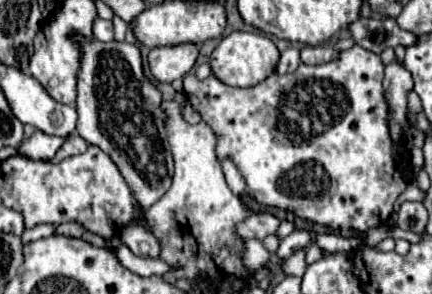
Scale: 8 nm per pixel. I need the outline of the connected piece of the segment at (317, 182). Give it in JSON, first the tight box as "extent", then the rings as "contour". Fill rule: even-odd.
{"extent":[183,47,407,231],"contour":[[[353,47],[343,51],[339,59],[323,65],[301,63],[295,73],[273,73],[263,83],[247,89],[229,87],[215,75],[199,81],[193,73],[183,77],[185,97],[193,109],[201,113],[213,129],[219,131],[217,159],[231,159],[239,173],[251,185],[251,197],[261,205],[293,211],[331,229],[369,231],[383,225],[393,213],[397,197],[407,187],[407,171],[403,165],[395,167],[391,153],[391,137],[387,127],[387,103],[383,97],[383,63],[379,55],[367,49]]]}

